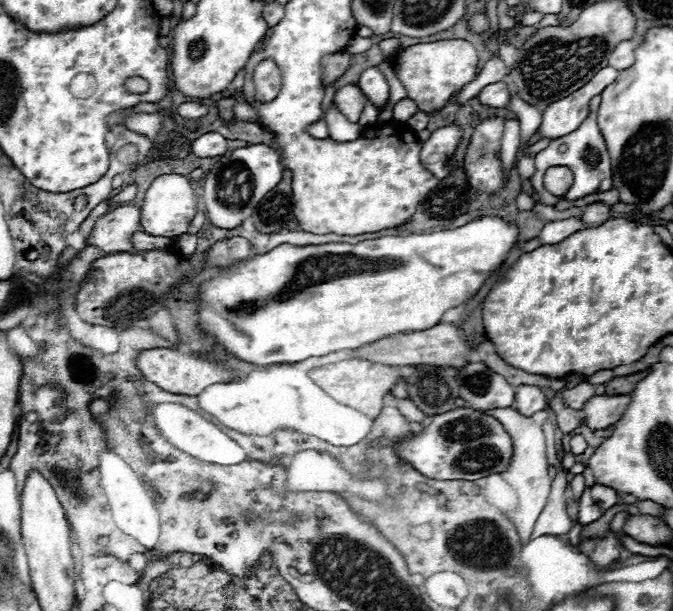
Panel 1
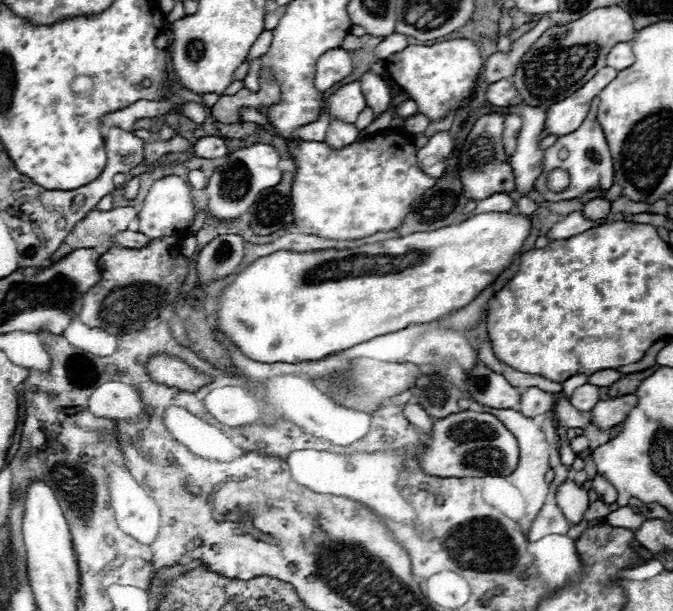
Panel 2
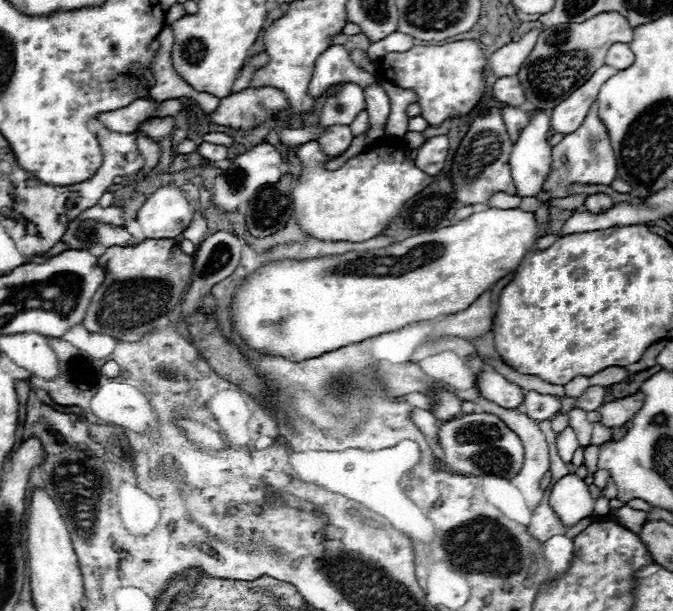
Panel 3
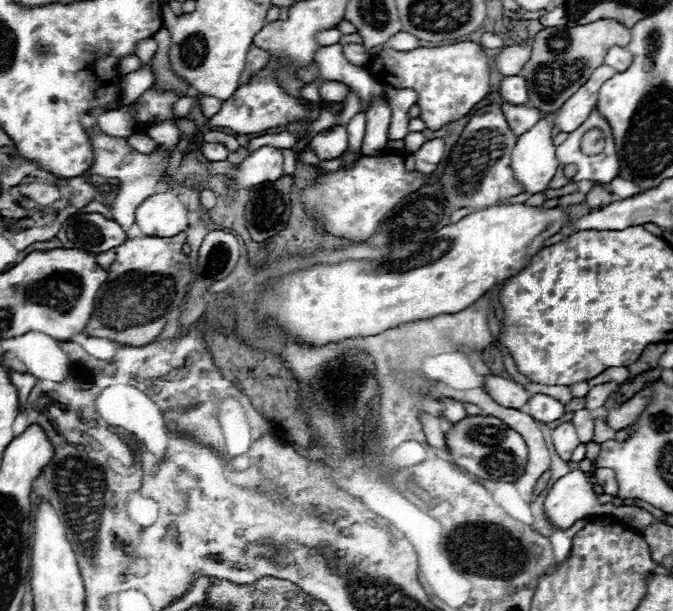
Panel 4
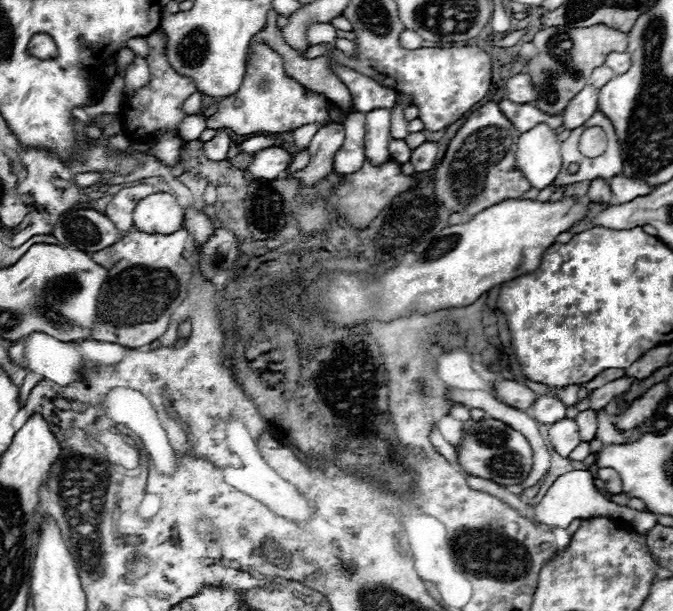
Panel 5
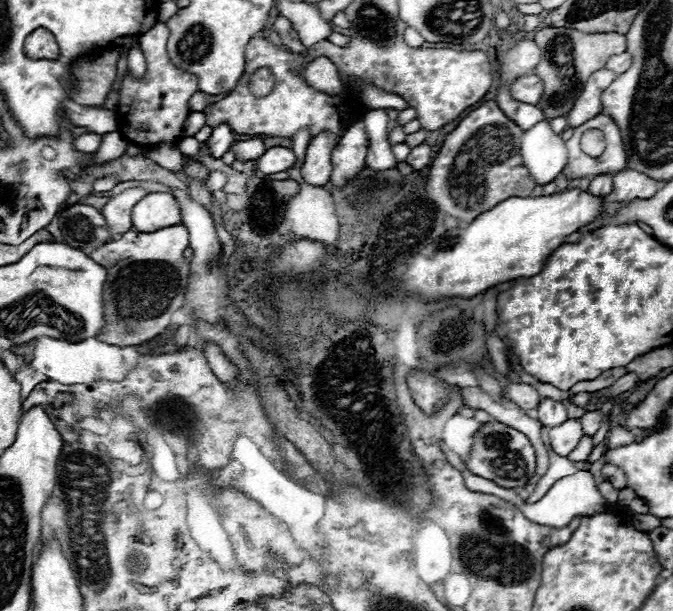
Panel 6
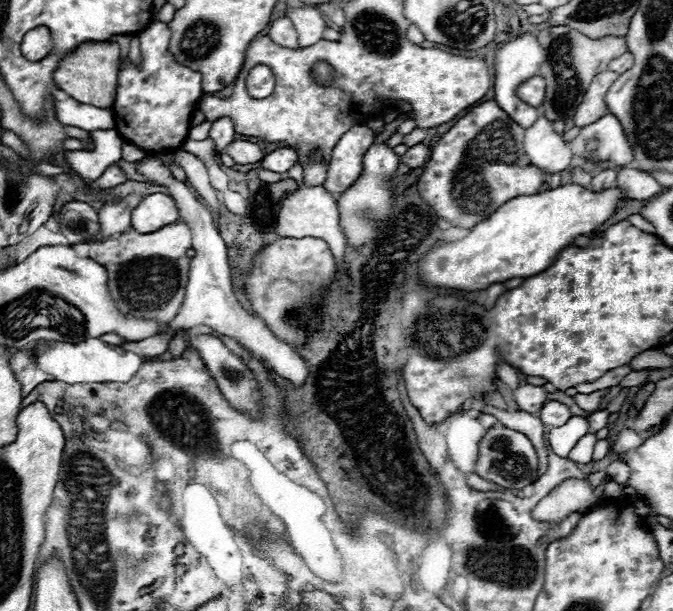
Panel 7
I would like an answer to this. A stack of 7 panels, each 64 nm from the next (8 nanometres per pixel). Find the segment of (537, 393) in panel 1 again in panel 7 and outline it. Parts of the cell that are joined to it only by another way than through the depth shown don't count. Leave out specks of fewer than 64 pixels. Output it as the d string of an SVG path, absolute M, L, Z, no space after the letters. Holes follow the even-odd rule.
M550 400L544 404L544 410L540 410L540 420L548 426L548 428L556 428L556 426L562 426L568 422L570 418L570 408L562 402L556 402L556 400Z

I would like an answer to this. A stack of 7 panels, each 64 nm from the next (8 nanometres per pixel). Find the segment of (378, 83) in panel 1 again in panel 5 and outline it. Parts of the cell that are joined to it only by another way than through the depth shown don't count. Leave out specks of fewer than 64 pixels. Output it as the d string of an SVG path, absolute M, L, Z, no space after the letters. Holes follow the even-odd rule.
M376 108L366 114L366 158L374 166L382 166L390 160L390 110Z

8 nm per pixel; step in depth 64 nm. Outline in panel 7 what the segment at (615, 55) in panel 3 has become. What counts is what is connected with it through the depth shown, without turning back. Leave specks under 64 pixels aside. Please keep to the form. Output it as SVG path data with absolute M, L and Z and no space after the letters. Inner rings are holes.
M626 52L626 54L622 54L620 58L616 58L616 60L610 62L610 70L612 70L612 72L618 72L618 74L624 74L626 70L632 68L632 62L634 62L632 54Z

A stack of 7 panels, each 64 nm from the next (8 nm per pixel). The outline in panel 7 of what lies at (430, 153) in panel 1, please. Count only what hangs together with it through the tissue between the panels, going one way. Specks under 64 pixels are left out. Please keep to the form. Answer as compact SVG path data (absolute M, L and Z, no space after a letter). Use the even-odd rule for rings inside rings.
M416 144L412 148L408 148L408 152L400 158L402 164L406 164L408 168L420 168L424 166L424 162L428 160L430 156L430 150L424 146L424 144Z

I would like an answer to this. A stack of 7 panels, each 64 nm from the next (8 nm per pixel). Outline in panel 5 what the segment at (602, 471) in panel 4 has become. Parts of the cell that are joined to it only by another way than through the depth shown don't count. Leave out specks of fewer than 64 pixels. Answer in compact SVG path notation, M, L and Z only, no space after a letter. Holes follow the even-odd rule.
M600 468L598 476L600 476L600 480L606 482L608 494L620 494L622 492L622 480L620 480L620 474L616 470L612 470L612 468Z

